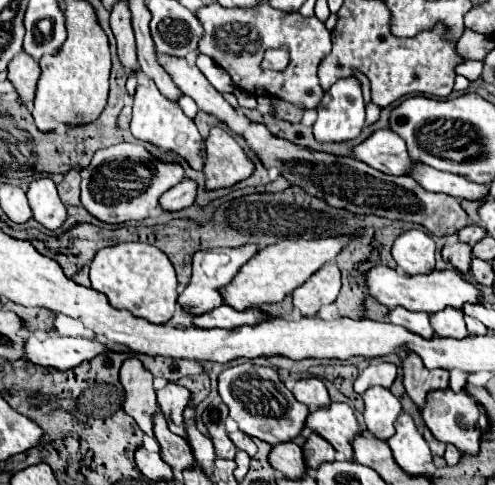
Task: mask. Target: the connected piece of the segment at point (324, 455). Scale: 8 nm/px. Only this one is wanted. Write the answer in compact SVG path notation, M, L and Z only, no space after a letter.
M312 433L304 445L304 457L306 457L310 469L318 469L322 463L334 461L336 449L324 437Z

